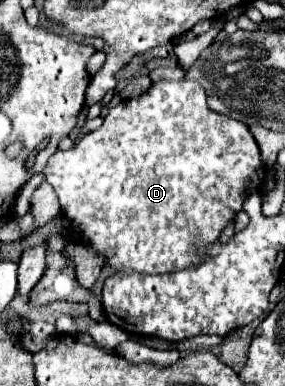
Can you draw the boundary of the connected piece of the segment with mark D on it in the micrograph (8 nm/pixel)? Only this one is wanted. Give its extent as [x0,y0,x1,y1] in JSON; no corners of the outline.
[41,79,265,273]

